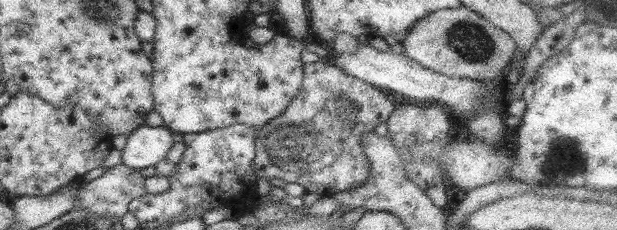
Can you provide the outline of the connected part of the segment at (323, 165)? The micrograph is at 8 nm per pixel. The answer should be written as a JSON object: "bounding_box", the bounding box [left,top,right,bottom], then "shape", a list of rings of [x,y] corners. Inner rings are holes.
{"bounding_box":[254,61,395,197],"shape":[[[330,61],[304,64],[303,76],[301,89],[291,104],[287,105],[287,109],[257,129],[254,172],[258,179],[279,178],[286,183],[297,183],[305,188],[306,193],[315,193],[321,197],[348,193],[351,188],[363,186],[370,176],[369,159],[361,145],[363,136],[374,132],[377,124],[387,121],[395,104],[389,93],[349,76]]]}

